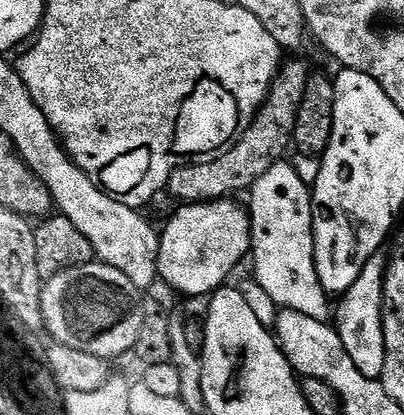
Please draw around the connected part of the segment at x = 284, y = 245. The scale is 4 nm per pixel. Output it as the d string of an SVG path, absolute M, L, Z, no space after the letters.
M280 162L263 174L254 187L249 189L250 204L250 247L252 261L254 260L253 279L276 302L279 309L300 310L300 314L308 314L308 318L329 321L332 316L332 304L329 304L328 294L320 286L320 278L316 274L314 261L314 197L311 185L292 165Z

